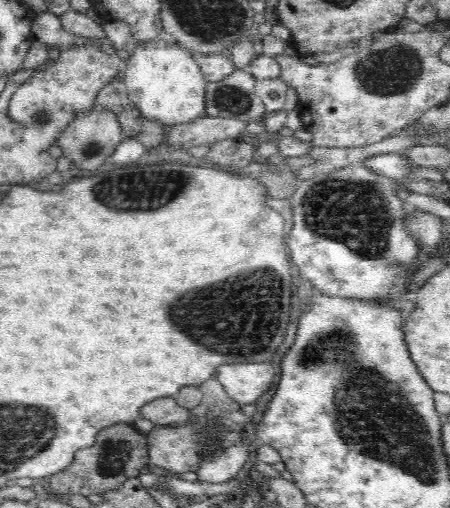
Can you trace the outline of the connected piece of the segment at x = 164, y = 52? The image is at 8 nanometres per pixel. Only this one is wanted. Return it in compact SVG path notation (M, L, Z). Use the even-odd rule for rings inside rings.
M153 38L151 41L136 44L126 53L127 64L124 69L123 82L127 86L130 100L136 105L143 118L150 119L158 124L170 126L195 121L205 114L205 92L209 83L204 78L200 65L184 47L167 44L162 39Z

